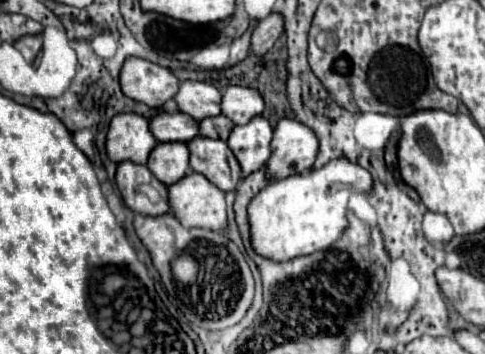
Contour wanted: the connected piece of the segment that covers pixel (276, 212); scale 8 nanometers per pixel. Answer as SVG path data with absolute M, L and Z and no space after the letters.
M335 158L319 170L273 180L249 204L251 242L257 254L285 262L303 254L325 250L349 228L347 200L351 194L373 192L373 176L349 158Z

